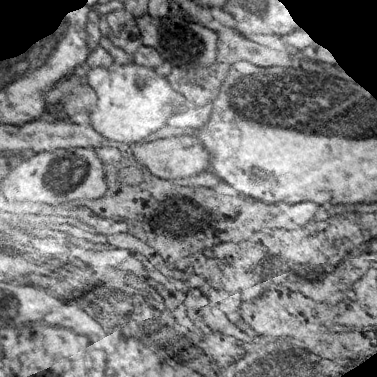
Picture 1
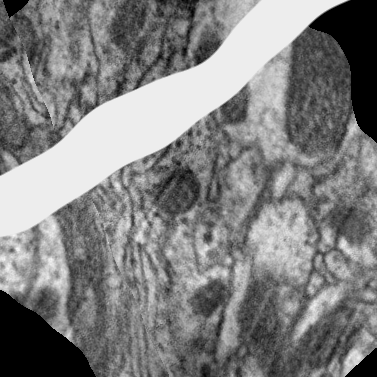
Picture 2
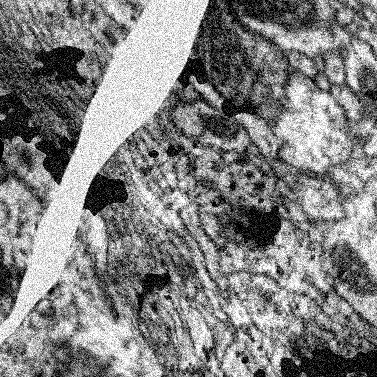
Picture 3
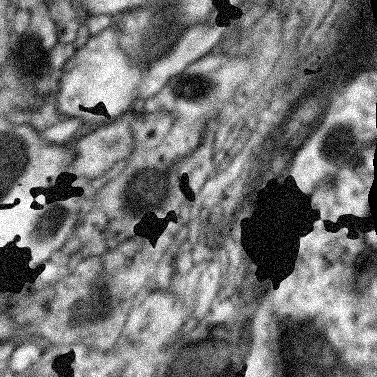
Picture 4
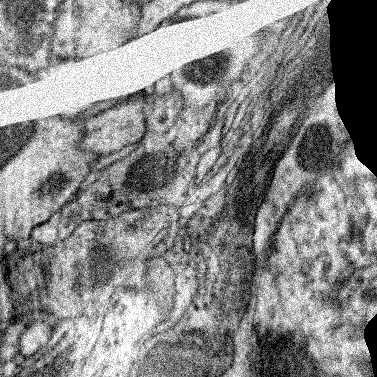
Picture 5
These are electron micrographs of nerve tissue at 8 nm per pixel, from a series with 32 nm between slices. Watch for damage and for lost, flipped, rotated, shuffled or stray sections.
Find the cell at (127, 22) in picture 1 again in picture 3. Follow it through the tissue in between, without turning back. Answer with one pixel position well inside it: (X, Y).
(335, 67)

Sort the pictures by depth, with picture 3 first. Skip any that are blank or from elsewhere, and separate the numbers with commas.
3, 2, 4, 5, 1

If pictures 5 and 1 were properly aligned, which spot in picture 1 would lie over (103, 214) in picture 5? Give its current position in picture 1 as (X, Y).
(244, 232)

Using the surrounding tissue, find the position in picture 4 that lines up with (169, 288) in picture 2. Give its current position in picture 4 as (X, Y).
(214, 115)

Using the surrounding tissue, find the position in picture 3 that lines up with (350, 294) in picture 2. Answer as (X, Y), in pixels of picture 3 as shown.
(324, 30)

